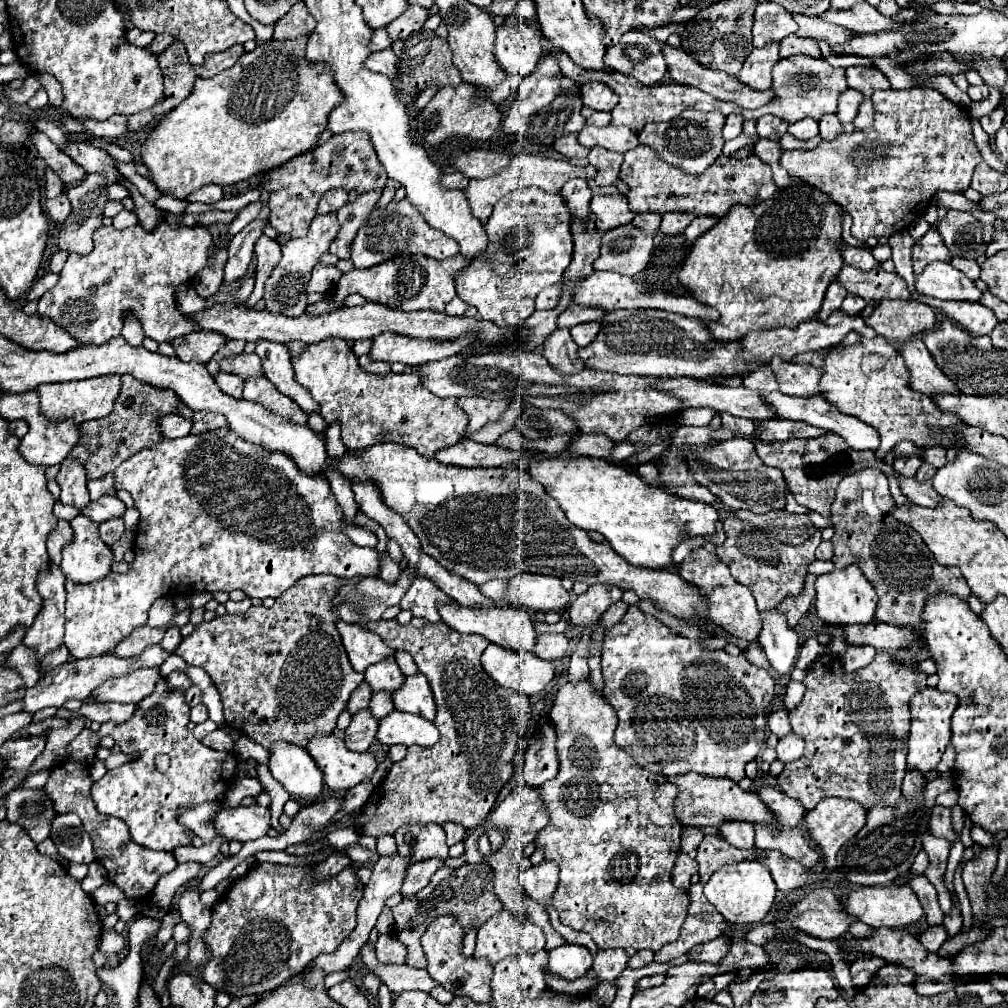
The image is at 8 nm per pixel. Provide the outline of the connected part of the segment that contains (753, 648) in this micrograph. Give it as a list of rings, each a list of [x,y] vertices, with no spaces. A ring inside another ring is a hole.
[[[757,640],[751,642],[741,654],[743,654],[751,664],[755,664],[755,666],[759,666],[759,668],[765,668],[765,670],[771,670],[771,664],[769,664],[769,660],[765,660],[765,652],[761,652],[761,644],[757,644]]]

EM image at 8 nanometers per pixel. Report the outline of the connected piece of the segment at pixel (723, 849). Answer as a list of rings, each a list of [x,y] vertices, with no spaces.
[[[705,836],[703,842],[697,848],[697,862],[699,862],[699,876],[701,882],[707,882],[709,876],[725,866],[725,864],[735,864],[741,860],[751,860],[757,854],[757,848],[751,850],[739,850],[727,844],[725,840],[717,836]]]

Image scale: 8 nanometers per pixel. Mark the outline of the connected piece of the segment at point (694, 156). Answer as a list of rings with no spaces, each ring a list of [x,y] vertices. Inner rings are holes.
[[[687,110],[669,122],[647,124],[639,134],[639,144],[651,146],[653,150],[659,152],[659,156],[667,164],[681,168],[681,172],[685,172],[685,174],[701,174],[721,154],[721,148],[725,144],[723,136],[721,136],[723,124],[725,124],[725,116],[719,112]]]

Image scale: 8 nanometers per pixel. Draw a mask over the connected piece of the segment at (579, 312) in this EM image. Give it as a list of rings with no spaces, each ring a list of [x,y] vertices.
[[[571,304],[565,312],[561,312],[561,316],[557,318],[559,328],[573,328],[577,324],[583,322],[599,322],[603,318],[603,310],[601,308],[591,308],[591,306],[579,306],[579,304]]]

